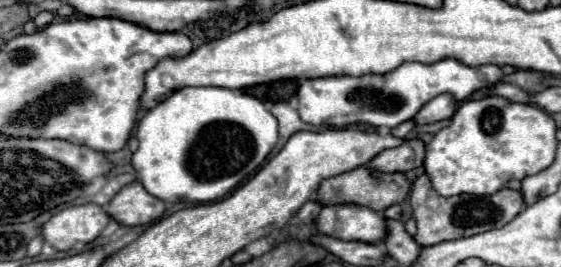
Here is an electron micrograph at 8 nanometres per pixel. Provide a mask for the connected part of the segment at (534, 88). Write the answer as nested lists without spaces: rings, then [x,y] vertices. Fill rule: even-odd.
[[[445,58],[433,64],[423,62],[403,62],[399,68],[387,74],[365,74],[365,76],[327,76],[301,80],[297,88],[299,98],[299,116],[311,126],[327,128],[347,128],[351,124],[367,124],[371,128],[395,128],[405,120],[411,120],[417,110],[439,94],[453,94],[455,102],[467,100],[475,90],[487,88],[499,80],[521,86],[527,92],[539,92],[545,86],[541,84],[541,74],[531,70],[517,70],[509,76],[501,72],[499,66],[467,66],[455,58]]]

